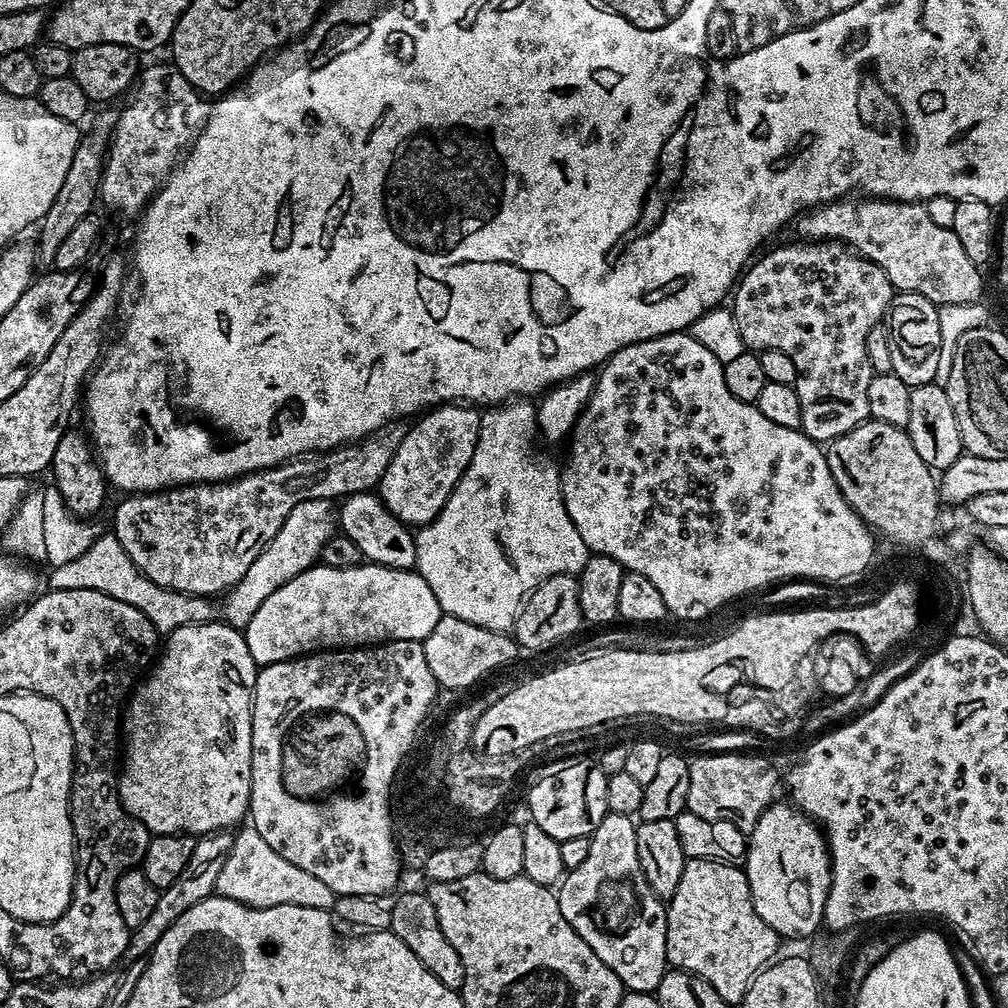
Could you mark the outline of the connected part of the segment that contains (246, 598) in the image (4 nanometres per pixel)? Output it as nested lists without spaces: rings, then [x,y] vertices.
[[[304,500],[294,510],[290,510],[290,518],[282,522],[282,530],[274,534],[274,538],[254,558],[250,570],[242,574],[242,582],[229,588],[224,600],[223,619],[233,628],[243,630],[254,618],[254,610],[278,590],[278,586],[286,586],[290,578],[302,574],[306,569],[313,567],[320,559],[322,546],[326,546],[328,539],[334,535],[334,508],[327,500]]]

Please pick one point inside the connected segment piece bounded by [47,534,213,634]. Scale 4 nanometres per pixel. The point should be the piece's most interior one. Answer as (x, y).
(105, 567)

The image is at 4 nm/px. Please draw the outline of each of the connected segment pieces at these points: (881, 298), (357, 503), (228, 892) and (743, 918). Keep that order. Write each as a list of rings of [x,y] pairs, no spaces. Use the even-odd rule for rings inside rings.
[[[817,240],[815,242],[796,243],[800,244],[784,244],[781,248],[774,249],[773,252],[766,253],[767,251],[765,251],[741,275],[738,283],[735,285],[734,295],[731,297],[731,300],[733,299],[732,304],[730,300],[730,311],[734,322],[737,323],[745,349],[763,350],[773,348],[774,350],[782,350],[782,354],[790,354],[790,362],[794,362],[798,373],[794,387],[798,394],[798,402],[802,402],[802,422],[800,423],[800,428],[812,440],[830,442],[834,438],[854,430],[854,426],[863,424],[865,420],[869,419],[866,386],[870,386],[870,378],[874,373],[866,354],[866,334],[870,334],[872,327],[885,319],[888,309],[892,306],[894,289],[890,278],[882,270],[882,266],[878,266],[874,262],[867,260],[866,257],[853,252],[851,248],[841,244],[838,240]]]
[[[375,491],[343,497],[338,504],[338,528],[346,538],[350,538],[350,542],[354,542],[354,546],[358,546],[365,561],[387,568],[415,569],[416,537],[413,529],[394,518]]]
[[[251,824],[243,825],[233,835],[230,854],[215,882],[217,895],[250,905],[252,908],[269,908],[276,905],[310,906],[314,909],[331,911],[337,895],[326,882],[319,881],[314,874],[300,870],[292,862],[287,862],[274,852],[262,834]]]
[[[688,860],[666,907],[669,965],[701,976],[729,1006],[738,1006],[752,980],[777,955],[782,944],[782,937],[754,910],[747,871],[722,860]]]

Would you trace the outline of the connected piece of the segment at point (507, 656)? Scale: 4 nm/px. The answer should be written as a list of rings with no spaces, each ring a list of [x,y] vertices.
[[[441,615],[438,626],[422,641],[426,650],[426,662],[437,685],[444,688],[468,688],[476,684],[487,672],[508,664],[518,653],[518,645],[508,632],[486,630],[474,626],[474,622],[462,622],[462,618]]]

